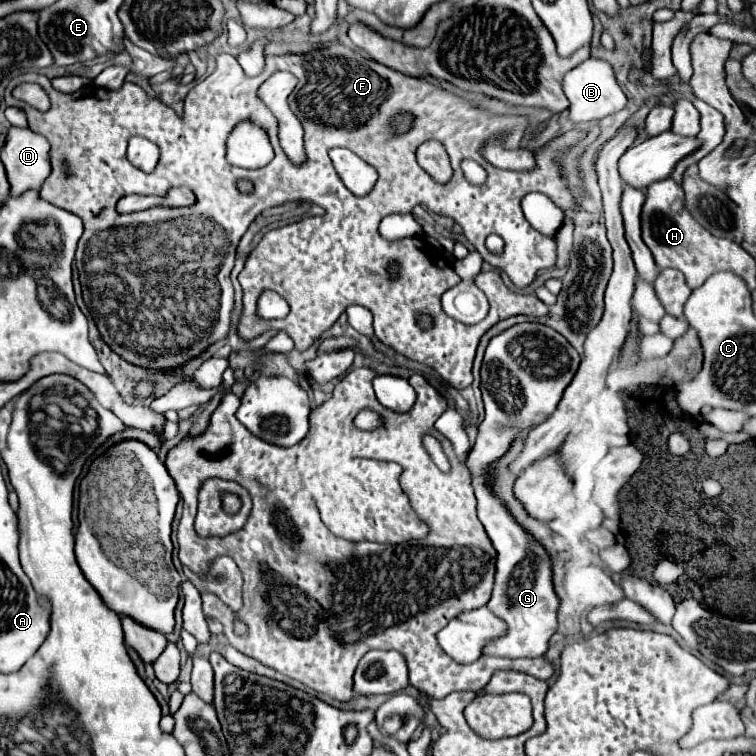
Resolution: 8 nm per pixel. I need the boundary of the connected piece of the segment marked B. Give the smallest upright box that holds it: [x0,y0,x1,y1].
[563,58,627,122]

